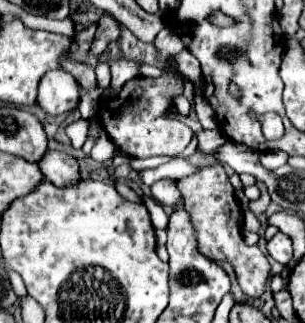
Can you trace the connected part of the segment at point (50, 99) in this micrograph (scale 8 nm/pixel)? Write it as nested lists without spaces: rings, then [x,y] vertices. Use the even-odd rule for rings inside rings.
[[[63,69],[47,71],[39,83],[39,105],[51,115],[61,115],[77,109],[81,99],[79,83]]]

